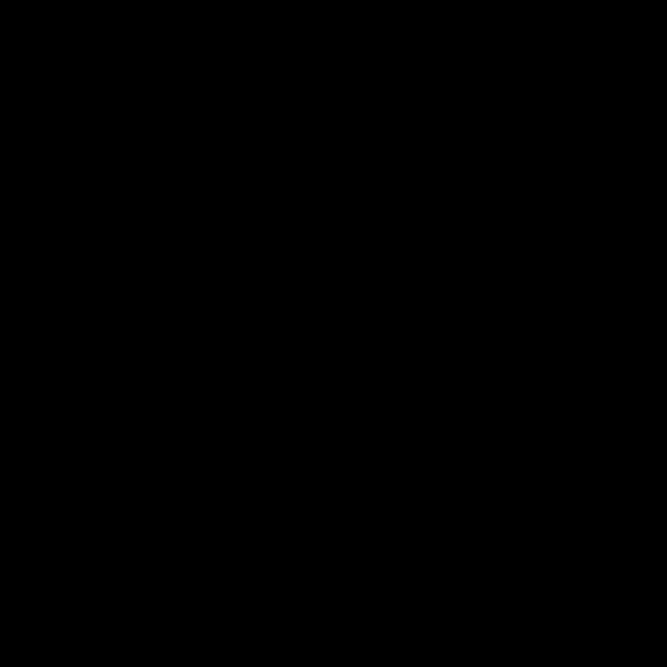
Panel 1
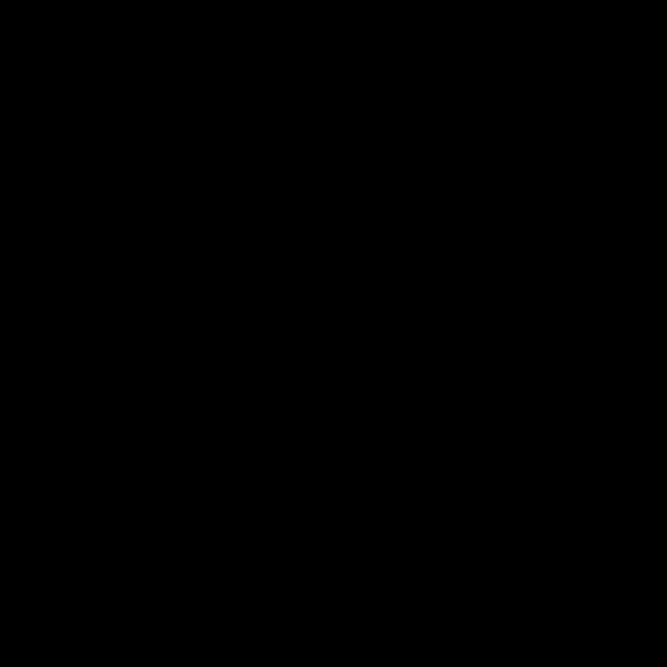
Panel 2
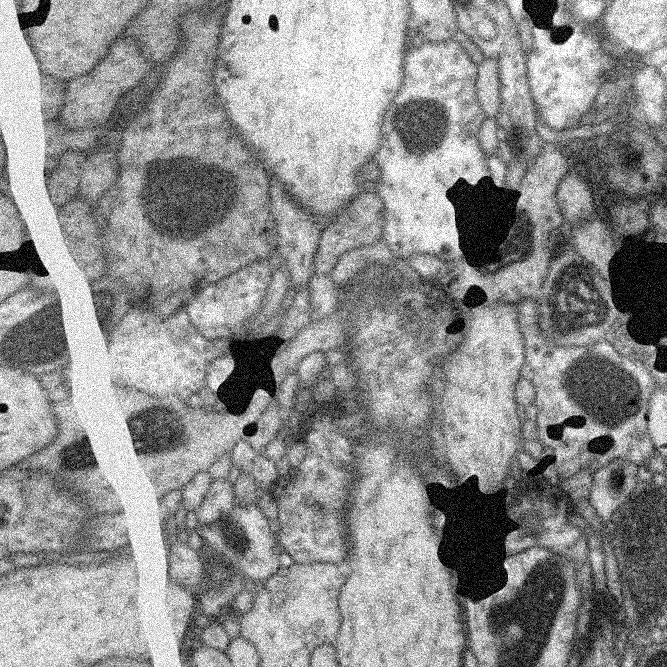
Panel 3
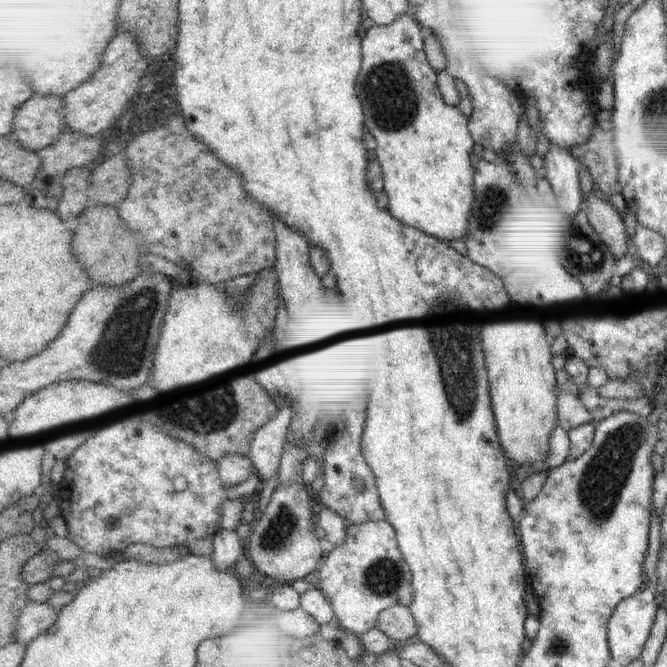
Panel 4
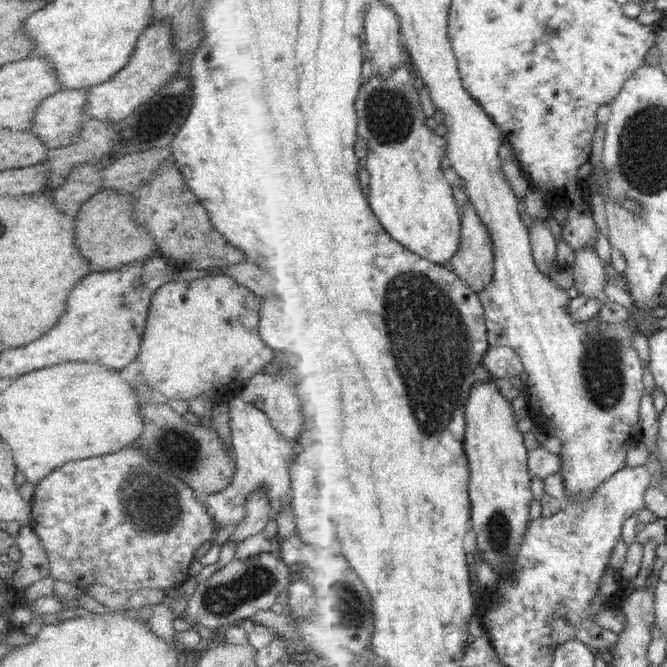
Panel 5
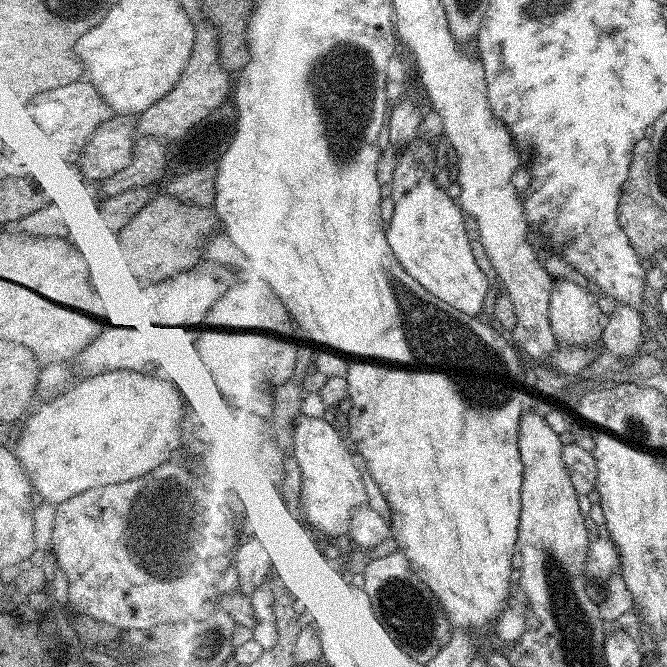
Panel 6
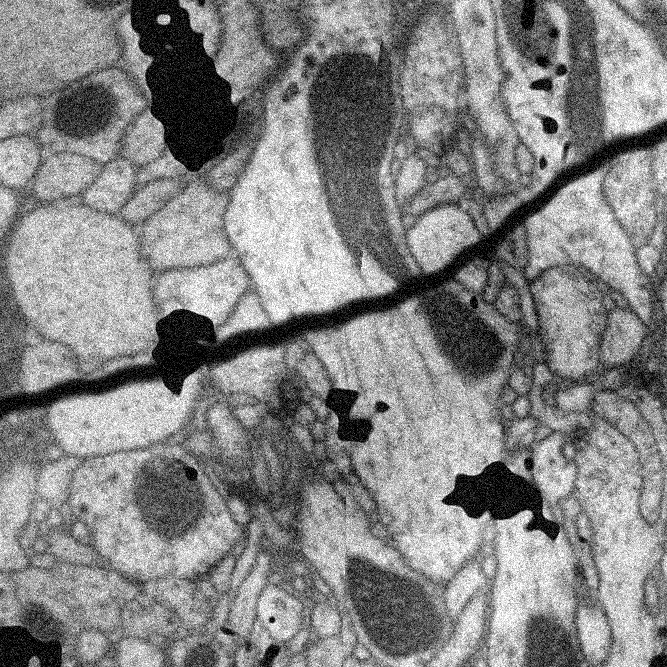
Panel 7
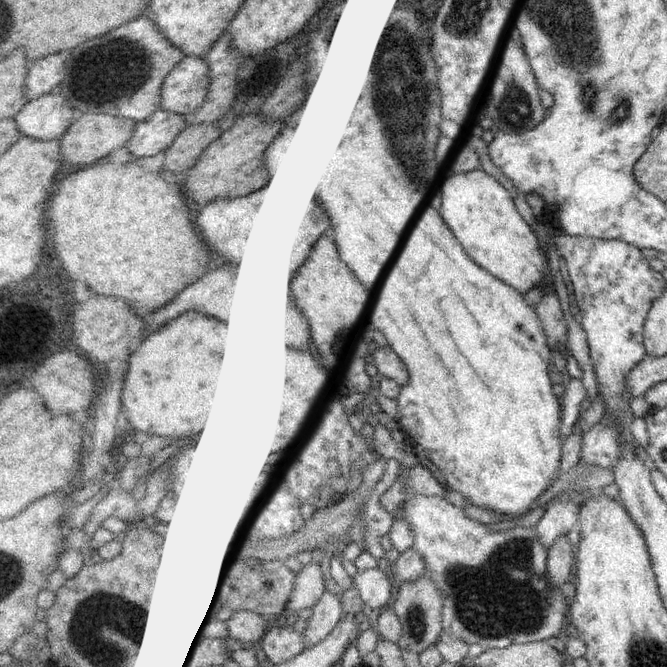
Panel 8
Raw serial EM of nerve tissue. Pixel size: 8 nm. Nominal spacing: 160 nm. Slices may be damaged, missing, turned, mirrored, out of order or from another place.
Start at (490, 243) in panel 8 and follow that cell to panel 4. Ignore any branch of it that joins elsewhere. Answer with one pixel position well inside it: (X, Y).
(425, 147)

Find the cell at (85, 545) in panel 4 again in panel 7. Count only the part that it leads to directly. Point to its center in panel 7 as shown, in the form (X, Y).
(152, 514)

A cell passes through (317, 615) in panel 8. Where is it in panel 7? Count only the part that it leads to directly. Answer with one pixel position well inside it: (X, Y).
(242, 616)

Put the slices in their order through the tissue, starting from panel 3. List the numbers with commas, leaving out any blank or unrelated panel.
3, 4, 5, 6, 7, 8

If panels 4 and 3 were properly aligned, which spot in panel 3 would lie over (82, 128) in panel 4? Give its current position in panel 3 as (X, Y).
(109, 110)

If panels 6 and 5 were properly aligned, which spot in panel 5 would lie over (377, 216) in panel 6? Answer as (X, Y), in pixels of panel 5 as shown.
(358, 180)

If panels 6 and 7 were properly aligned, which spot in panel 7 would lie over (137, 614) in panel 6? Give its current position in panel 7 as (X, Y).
(143, 580)

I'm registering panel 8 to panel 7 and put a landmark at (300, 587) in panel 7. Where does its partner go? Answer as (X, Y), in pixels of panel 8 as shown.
(381, 556)

